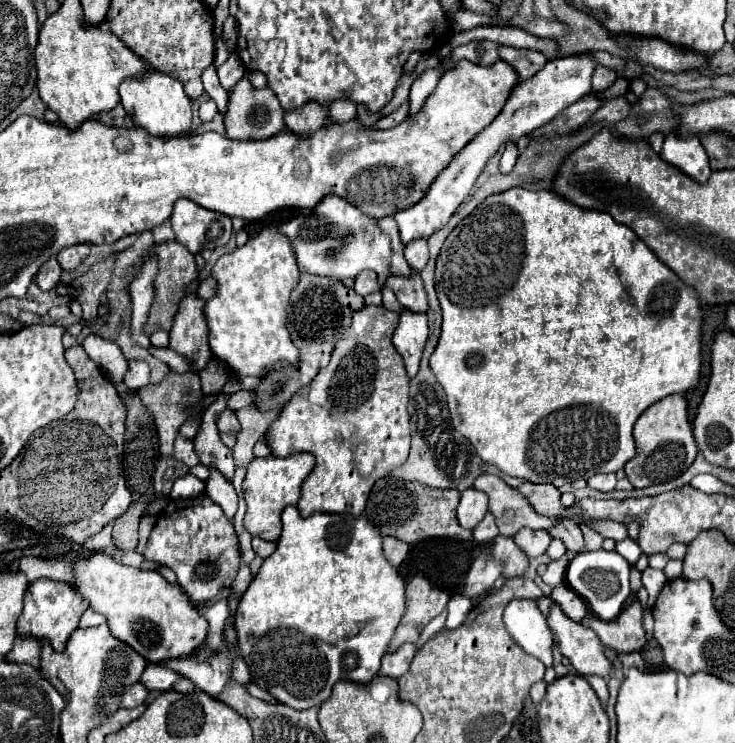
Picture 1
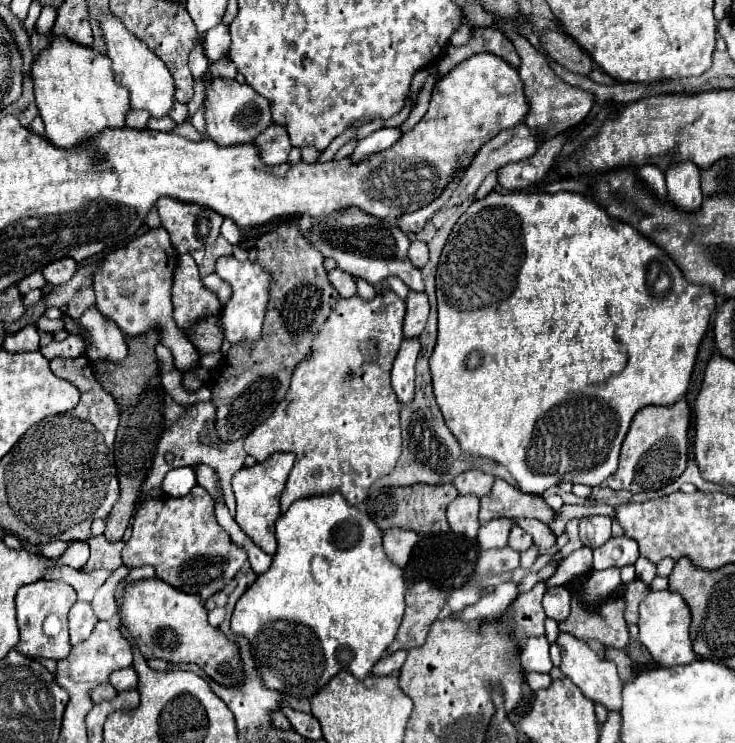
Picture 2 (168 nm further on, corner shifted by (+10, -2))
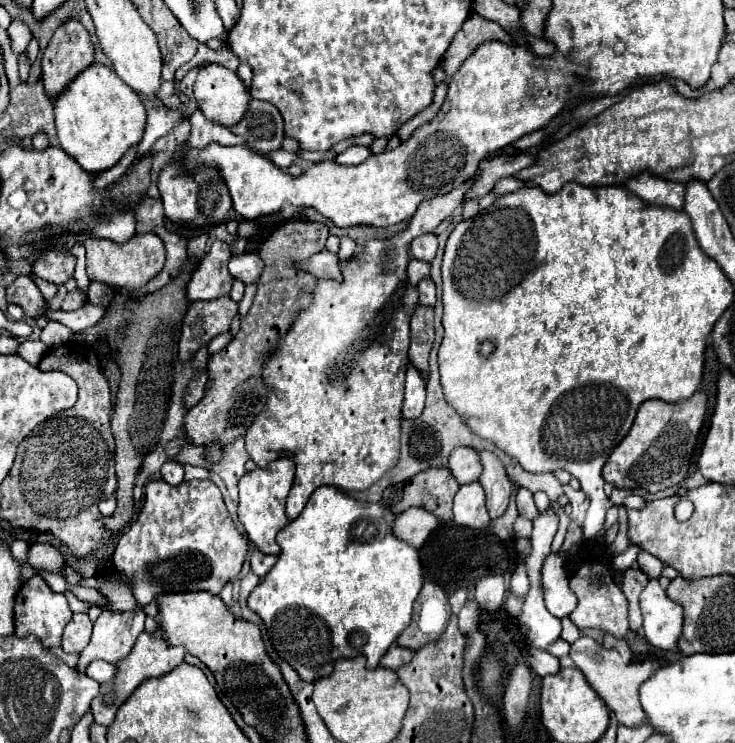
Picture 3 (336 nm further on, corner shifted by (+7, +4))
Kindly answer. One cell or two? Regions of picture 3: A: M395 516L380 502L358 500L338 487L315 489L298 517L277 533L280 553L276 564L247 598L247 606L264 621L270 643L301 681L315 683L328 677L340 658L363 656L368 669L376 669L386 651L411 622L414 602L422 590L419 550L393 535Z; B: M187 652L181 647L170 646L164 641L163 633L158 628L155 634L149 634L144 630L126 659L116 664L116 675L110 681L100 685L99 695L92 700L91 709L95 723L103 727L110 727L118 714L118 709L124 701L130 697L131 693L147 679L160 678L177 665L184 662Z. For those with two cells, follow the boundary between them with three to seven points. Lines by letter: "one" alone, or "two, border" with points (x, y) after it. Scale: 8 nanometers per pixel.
A: one
B: one

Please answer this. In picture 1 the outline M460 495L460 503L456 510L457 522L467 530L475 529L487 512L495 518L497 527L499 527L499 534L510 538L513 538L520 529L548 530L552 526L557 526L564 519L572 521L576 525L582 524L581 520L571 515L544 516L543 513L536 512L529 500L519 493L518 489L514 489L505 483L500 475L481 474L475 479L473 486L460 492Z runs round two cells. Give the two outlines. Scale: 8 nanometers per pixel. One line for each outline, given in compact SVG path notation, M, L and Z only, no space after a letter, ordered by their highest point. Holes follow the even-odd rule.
M481 474L475 482L473 482L474 489L478 491L484 491L488 497L488 512L493 515L499 527L499 534L504 537L513 538L520 529L530 528L535 530L548 530L552 526L557 526L561 521L572 521L576 525L581 525L582 521L571 515L558 515L558 516L544 516L543 513L536 512L532 508L531 503L524 497L523 494L519 493L518 489L514 489L501 478L500 475L496 476L493 474Z
M472 486L460 492L461 498L456 510L457 522L467 530L475 529L488 512L488 497L484 491Z

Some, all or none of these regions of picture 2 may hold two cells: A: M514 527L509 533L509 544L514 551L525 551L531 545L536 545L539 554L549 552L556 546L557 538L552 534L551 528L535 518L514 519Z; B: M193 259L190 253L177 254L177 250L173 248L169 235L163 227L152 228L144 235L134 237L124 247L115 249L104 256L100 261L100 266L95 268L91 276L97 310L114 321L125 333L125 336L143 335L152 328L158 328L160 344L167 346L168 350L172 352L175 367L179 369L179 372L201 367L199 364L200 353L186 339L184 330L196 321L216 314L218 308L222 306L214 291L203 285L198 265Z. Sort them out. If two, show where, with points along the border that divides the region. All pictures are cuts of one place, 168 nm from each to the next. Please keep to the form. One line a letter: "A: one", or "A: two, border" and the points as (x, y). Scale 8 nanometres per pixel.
A: two, border (514, 525), (516, 524), (525, 530), (531, 536), (534, 544)
B: two, border (178, 254), (176, 265), (173, 269), (171, 313), (174, 322), (183, 330)

